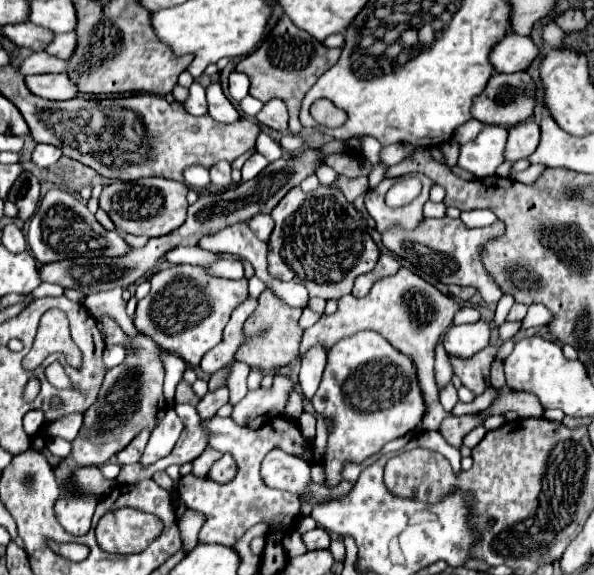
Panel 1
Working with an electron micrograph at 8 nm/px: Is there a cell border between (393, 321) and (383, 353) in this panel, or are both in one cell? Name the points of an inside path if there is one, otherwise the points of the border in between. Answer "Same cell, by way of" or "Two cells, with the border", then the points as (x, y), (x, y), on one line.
Two cells, with the border (347, 338), (362, 331), (378, 332), (393, 348), (407, 356), (414, 357), (418, 373)

